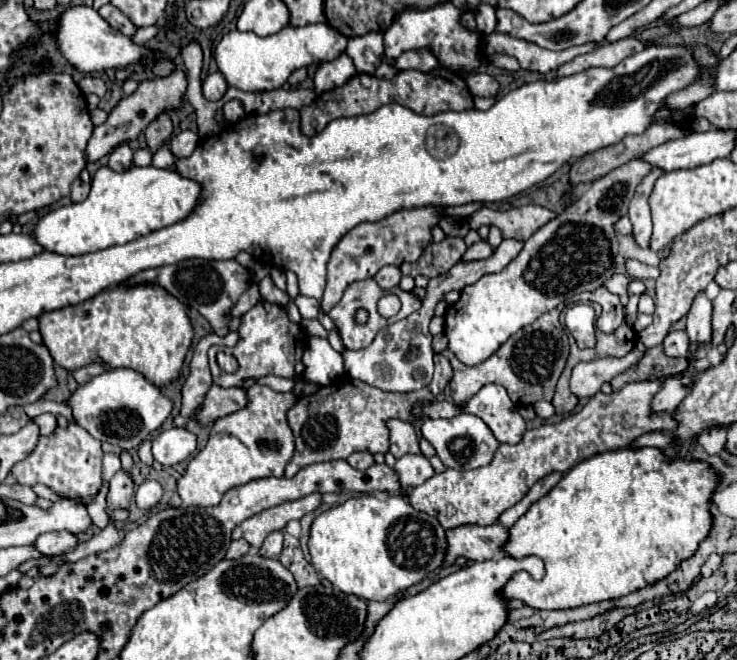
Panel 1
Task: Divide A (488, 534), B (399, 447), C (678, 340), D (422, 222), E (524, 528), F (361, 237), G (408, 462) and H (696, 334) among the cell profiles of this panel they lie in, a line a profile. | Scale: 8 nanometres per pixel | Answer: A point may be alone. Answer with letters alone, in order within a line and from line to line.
A
B
C
D F
E
G
H

